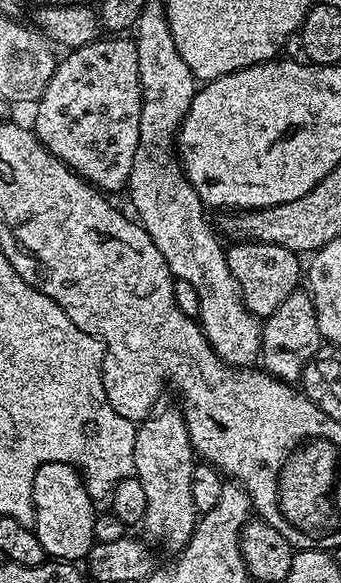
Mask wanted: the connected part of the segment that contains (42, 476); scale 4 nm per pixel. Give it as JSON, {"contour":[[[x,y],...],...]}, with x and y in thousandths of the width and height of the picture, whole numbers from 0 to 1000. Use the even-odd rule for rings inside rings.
{"contour":[[[126,796],[100,813],[94,852],[106,877],[106,921],[111,930],[123,930],[132,949],[176,964],[243,962],[276,931],[270,918],[287,883],[284,866],[246,832],[243,815],[205,796]]]}

